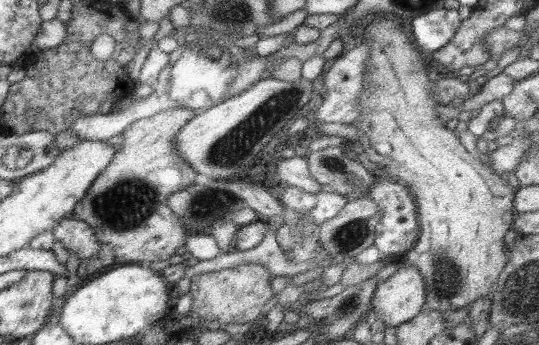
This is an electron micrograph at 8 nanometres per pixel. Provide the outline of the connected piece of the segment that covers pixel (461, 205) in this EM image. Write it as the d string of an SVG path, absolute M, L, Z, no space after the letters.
M394 18L372 20L365 26L365 31L362 34L362 40L366 42L366 55L370 56L370 61L366 65L364 71L365 87L362 94L359 96L359 119L349 127L354 127L359 130L359 137L356 139L356 144L362 145L368 160L376 166L382 168L380 174L394 180L404 180L406 187L410 188L417 203L417 221L419 226L419 235L417 241L406 251L406 261L413 265L422 276L425 288L425 305L432 311L445 312L454 311L454 309L462 309L462 307L469 307L470 303L474 303L478 297L488 297L493 290L494 281L500 275L500 271L506 265L509 258L508 246L503 241L504 235L511 229L511 224L515 216L515 209L513 207L513 197L515 189L508 185L506 179L494 174L486 164L472 158L459 143L452 131L448 131L444 127L444 122L437 119L434 114L434 109L438 105L431 99L429 90L431 85L428 76L426 75L425 67L420 59L414 43L406 37L402 31L402 27L398 27L394 23Z

